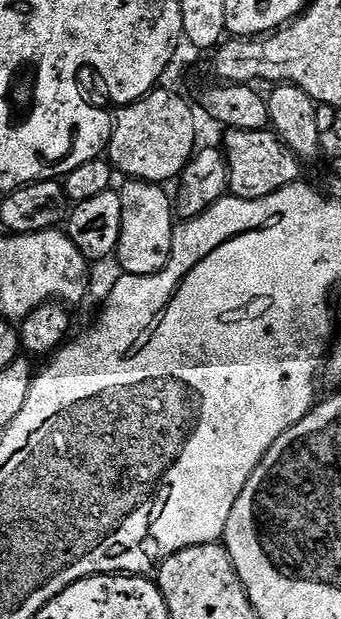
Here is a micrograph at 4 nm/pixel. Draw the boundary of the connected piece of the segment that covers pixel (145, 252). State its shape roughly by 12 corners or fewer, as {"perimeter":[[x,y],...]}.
{"perimeter":[[124,182],[122,274],[149,277],[173,250],[175,201],[160,184]]}

